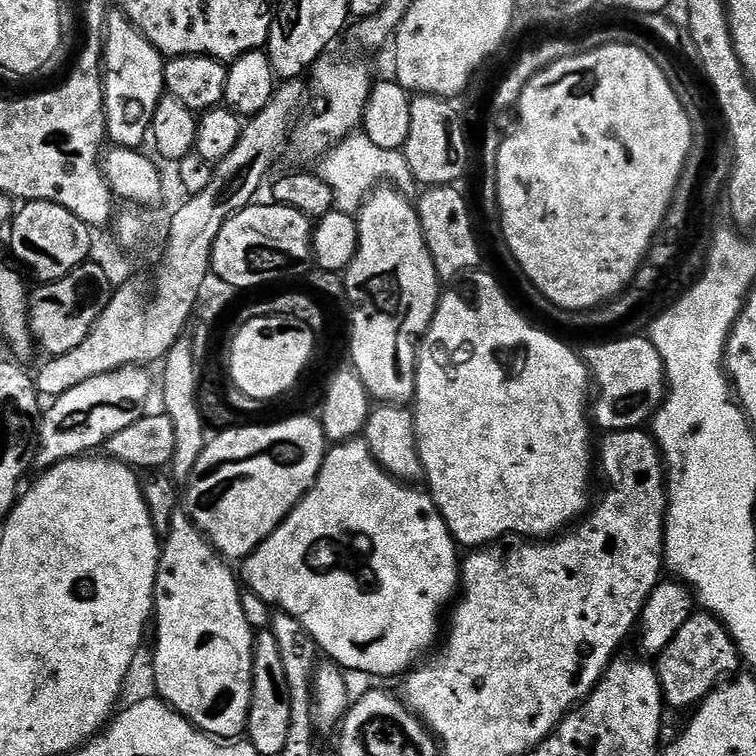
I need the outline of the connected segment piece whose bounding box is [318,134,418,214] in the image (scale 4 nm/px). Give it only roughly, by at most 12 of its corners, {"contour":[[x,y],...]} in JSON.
{"contour":[[363,134],[335,144],[318,175],[335,211],[356,214],[380,185],[418,185],[401,150]]}

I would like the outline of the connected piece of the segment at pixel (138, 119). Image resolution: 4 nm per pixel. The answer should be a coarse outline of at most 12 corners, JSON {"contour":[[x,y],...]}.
{"contour":[[119,10],[104,31],[107,139],[143,149],[166,58]]}

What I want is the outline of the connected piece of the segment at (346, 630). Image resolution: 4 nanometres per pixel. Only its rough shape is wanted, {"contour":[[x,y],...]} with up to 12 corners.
{"contour":[[333,443],[243,561],[349,673],[442,636],[462,560],[431,495]]}

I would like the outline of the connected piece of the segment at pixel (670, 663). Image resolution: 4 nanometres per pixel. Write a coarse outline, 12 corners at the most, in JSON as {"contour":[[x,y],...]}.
{"contour":[[693,614],[654,667],[692,710],[741,664],[723,624]]}

